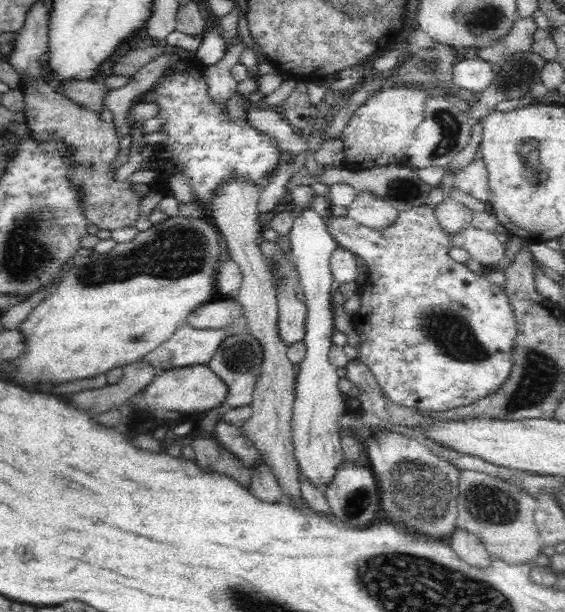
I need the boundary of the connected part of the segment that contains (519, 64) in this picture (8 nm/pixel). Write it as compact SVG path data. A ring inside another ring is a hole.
M532 50L527 52L516 52L511 56L508 55L507 58L503 59L503 62L498 65L492 65L494 69L494 81L490 83L490 86L486 91L479 93L475 100L470 104L468 108L468 114L470 119L473 121L472 126L472 141L474 145L481 143L482 134L483 134L483 124L481 121L490 115L490 113L496 111L496 103L500 101L510 101L510 99L522 99L526 101L529 99L529 94L531 89L538 83L541 83L541 72L544 64L547 61L542 58L542 56L534 53ZM498 69L498 71L496 71Z

